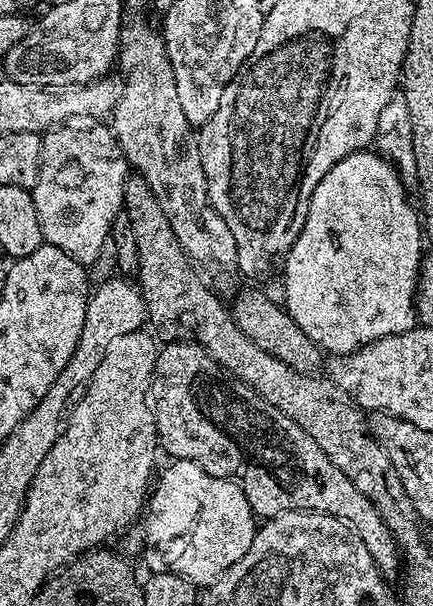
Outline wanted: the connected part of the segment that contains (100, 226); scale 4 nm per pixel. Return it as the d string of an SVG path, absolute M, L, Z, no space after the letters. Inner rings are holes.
M56 127L43 137L43 159L41 162L41 170L39 172L39 182L35 184L33 190L35 195L35 206L37 207L37 215L41 219L41 229L43 231L43 239L46 244L56 245L57 248L70 254L71 257L76 257L77 260L90 263L99 257L99 252L103 249L103 244L108 244L109 238L112 236L113 230L117 223L115 220L121 217L123 209L123 196L127 187L127 179L129 176L129 166L127 157L123 154L123 148L119 145L118 138L110 128L107 129L67 129L71 127Z

